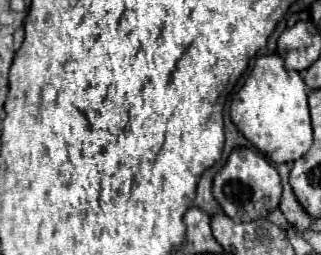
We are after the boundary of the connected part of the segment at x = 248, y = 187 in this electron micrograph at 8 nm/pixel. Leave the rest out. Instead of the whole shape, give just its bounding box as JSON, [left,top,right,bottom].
[214,148,282,222]

